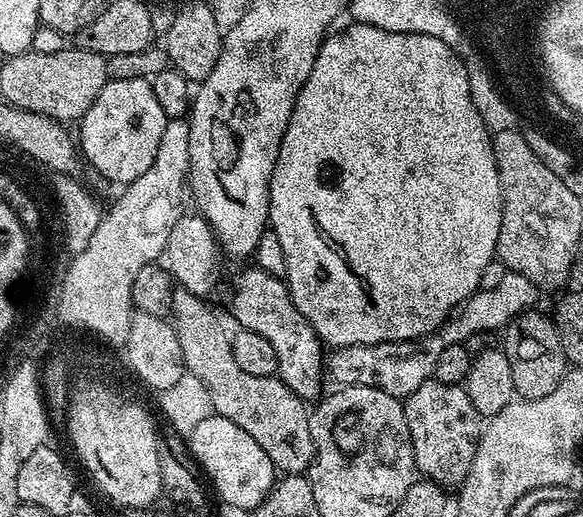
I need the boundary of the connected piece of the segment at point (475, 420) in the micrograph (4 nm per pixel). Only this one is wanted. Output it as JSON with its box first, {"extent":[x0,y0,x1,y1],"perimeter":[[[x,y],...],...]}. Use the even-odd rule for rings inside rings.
{"extent":[404,381,484,488],"perimeter":[[[428,381],[420,384],[416,392],[404,399],[408,432],[411,433],[412,448],[415,452],[415,464],[419,471],[426,474],[431,482],[440,482],[443,487],[457,488],[466,479],[468,468],[472,464],[472,456],[476,456],[478,438],[482,434],[484,419],[476,412],[472,400],[468,400],[468,392],[461,385],[453,386],[443,382]]]}

